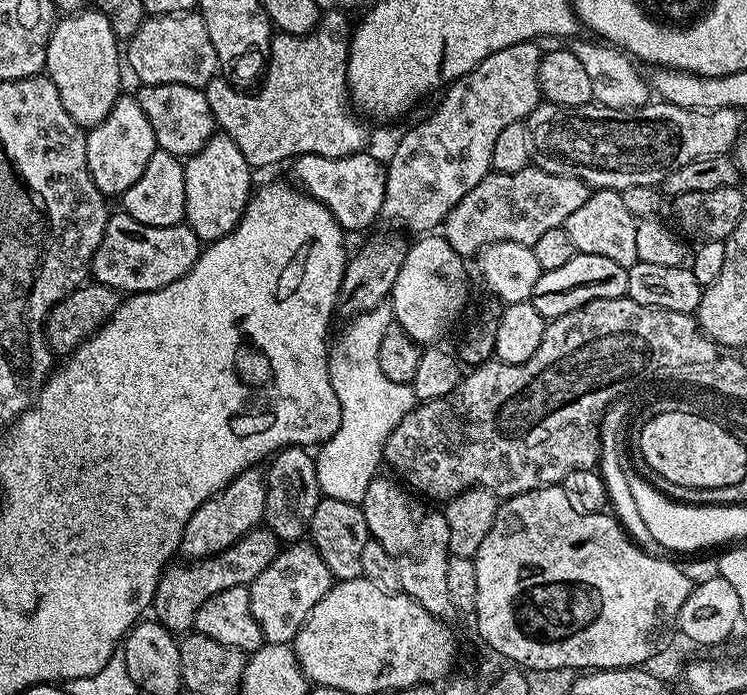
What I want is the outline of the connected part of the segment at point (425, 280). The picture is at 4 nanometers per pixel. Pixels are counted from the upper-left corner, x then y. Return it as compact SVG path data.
M424 234L409 243L402 270L398 270L398 278L394 281L390 303L395 323L400 324L416 344L435 345L439 341L436 339L463 310L468 300L468 272L464 264L465 257L457 254L443 235Z

